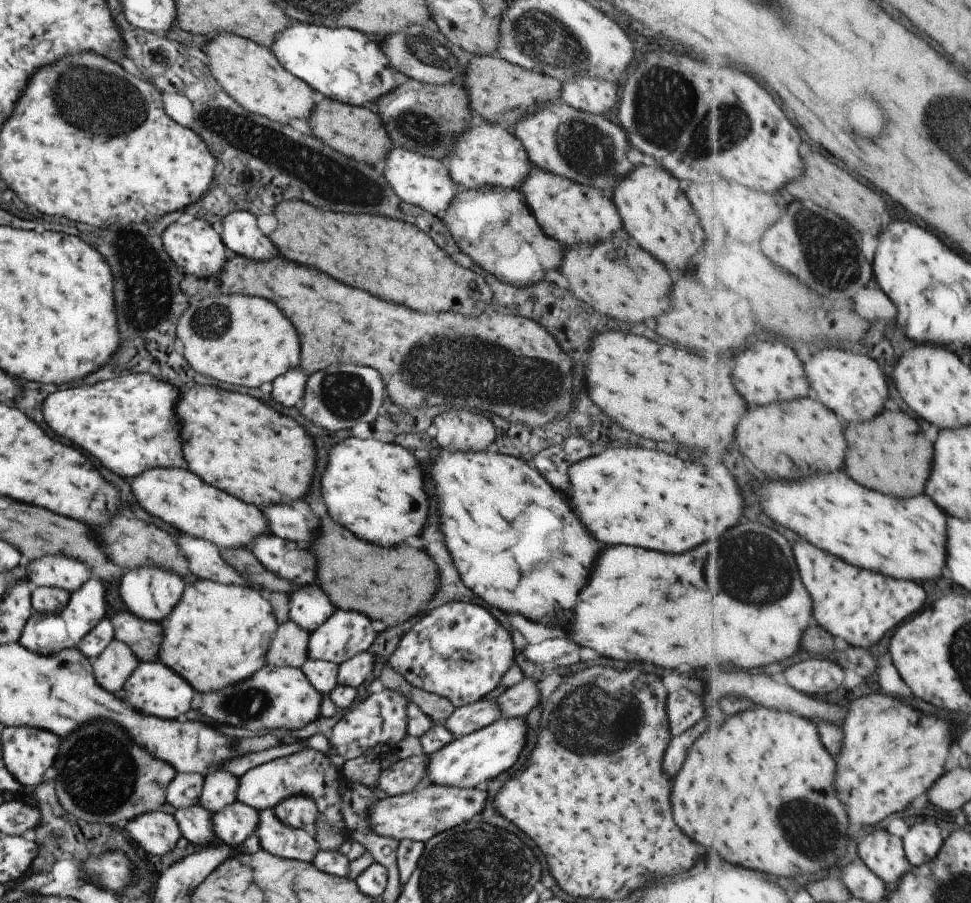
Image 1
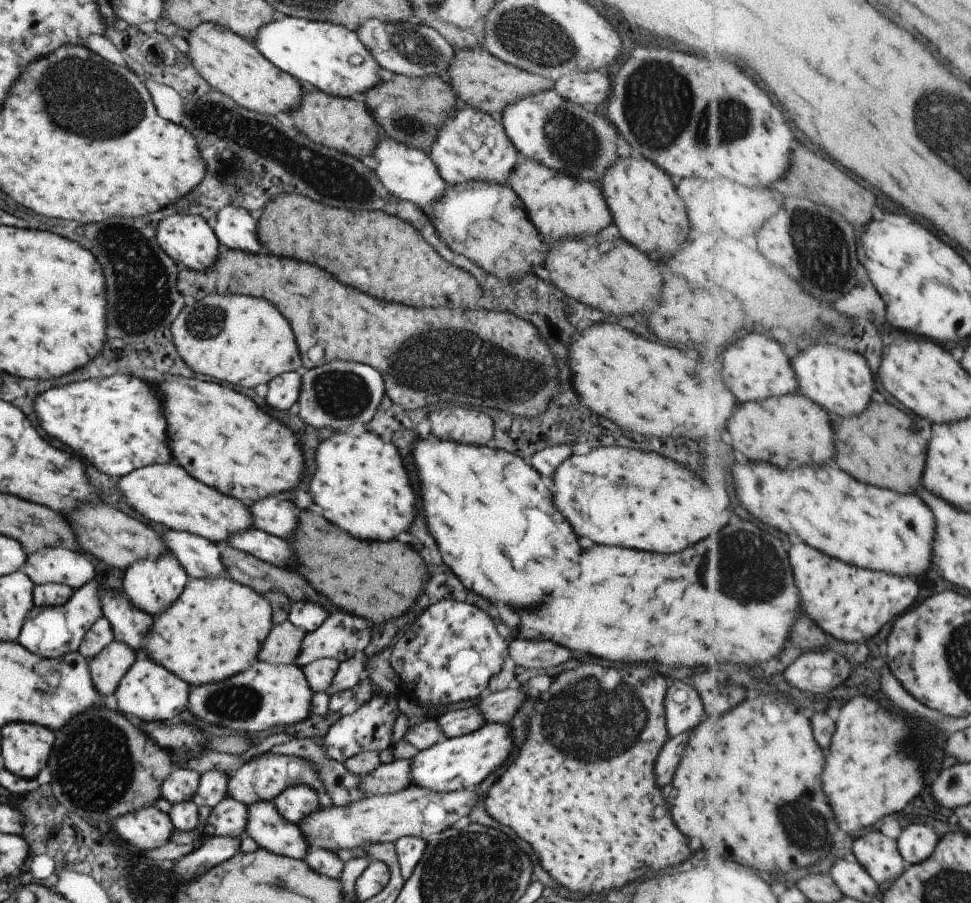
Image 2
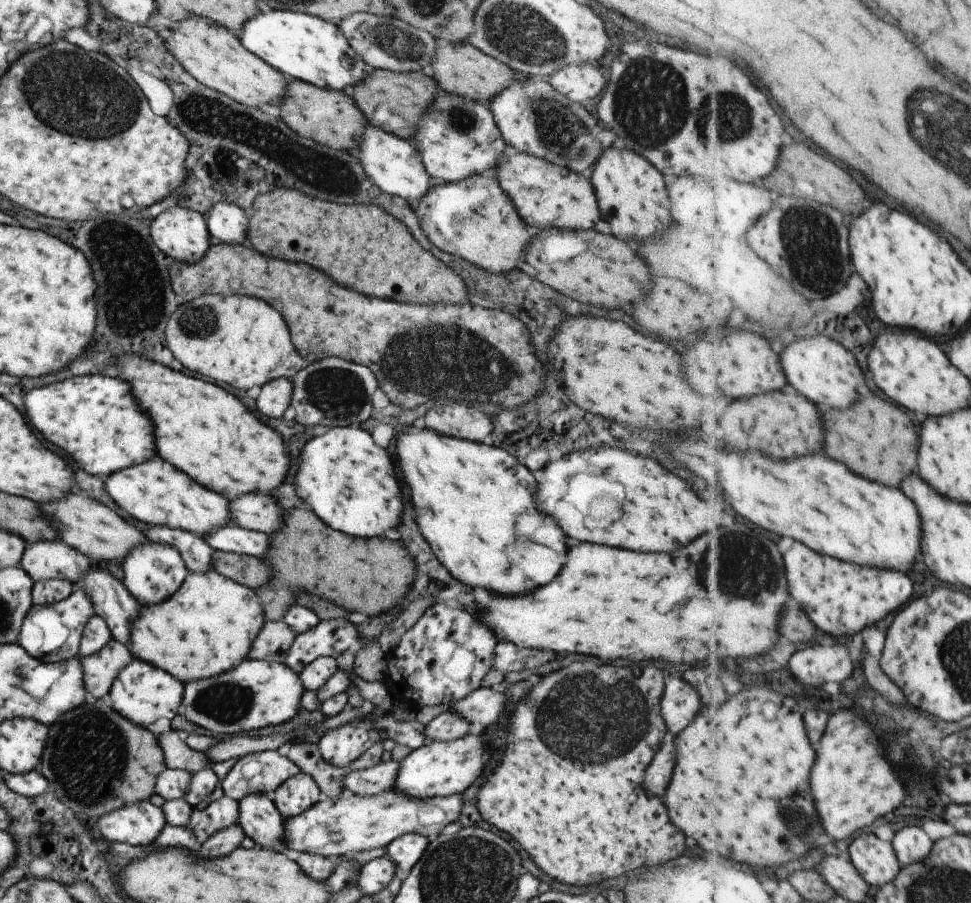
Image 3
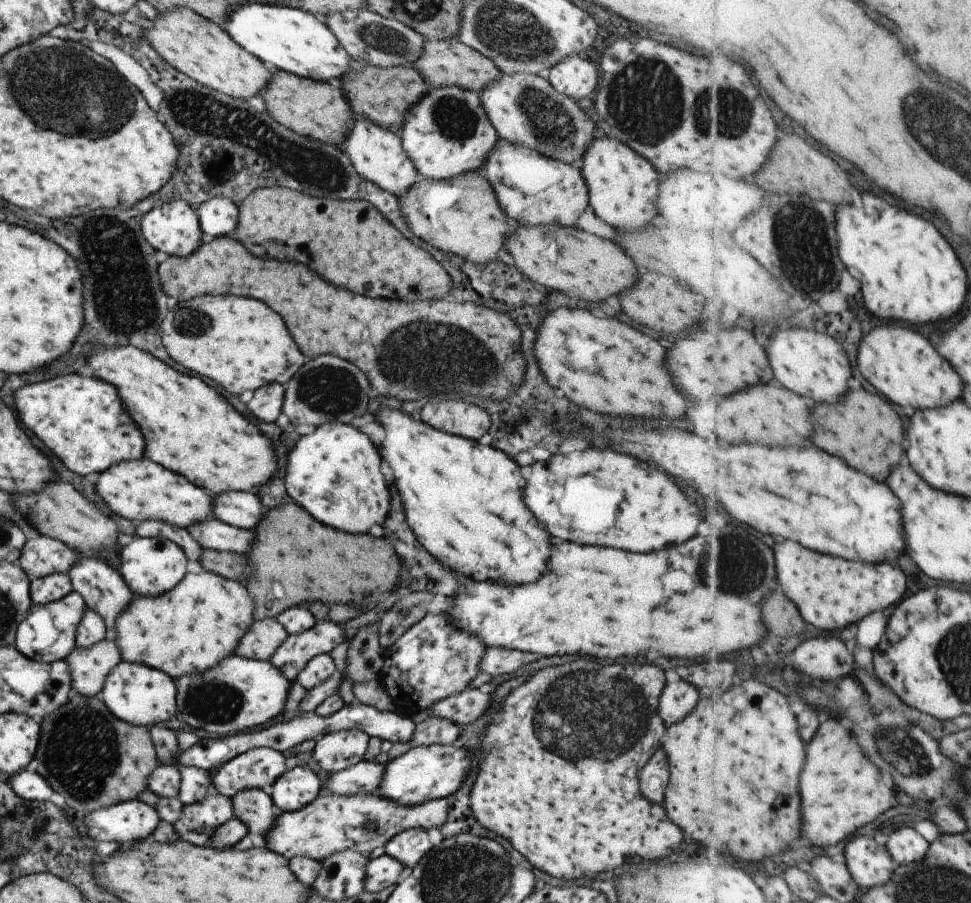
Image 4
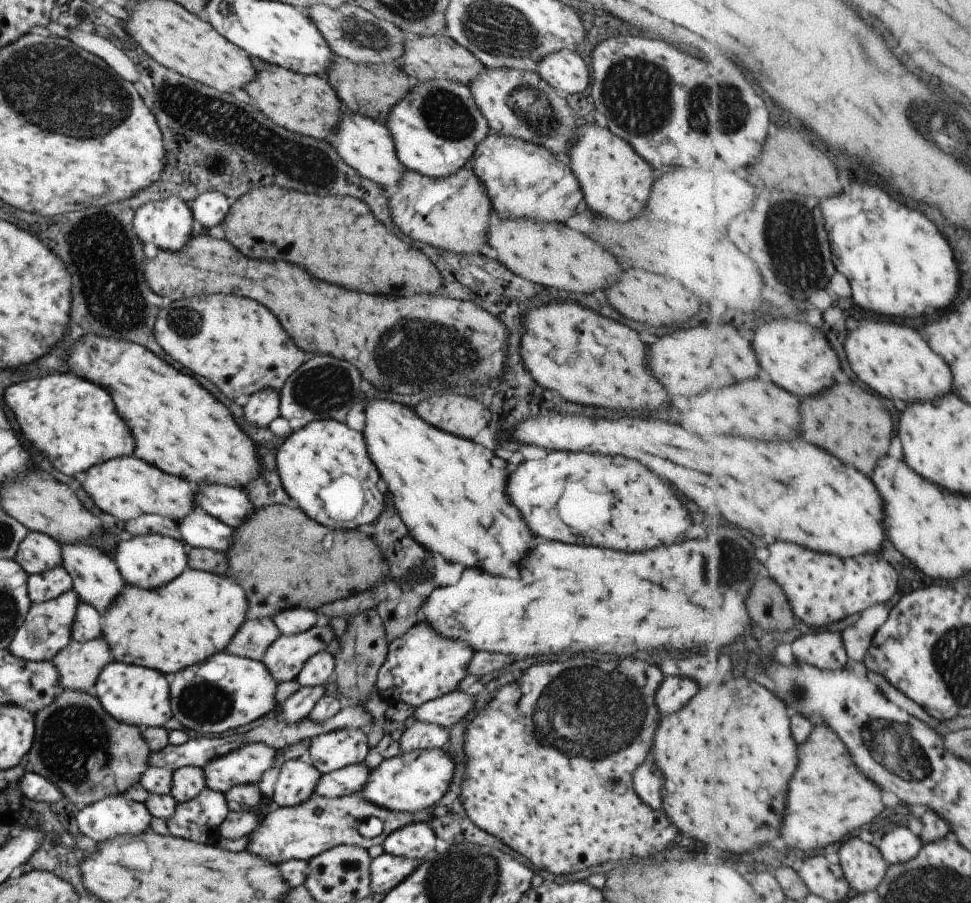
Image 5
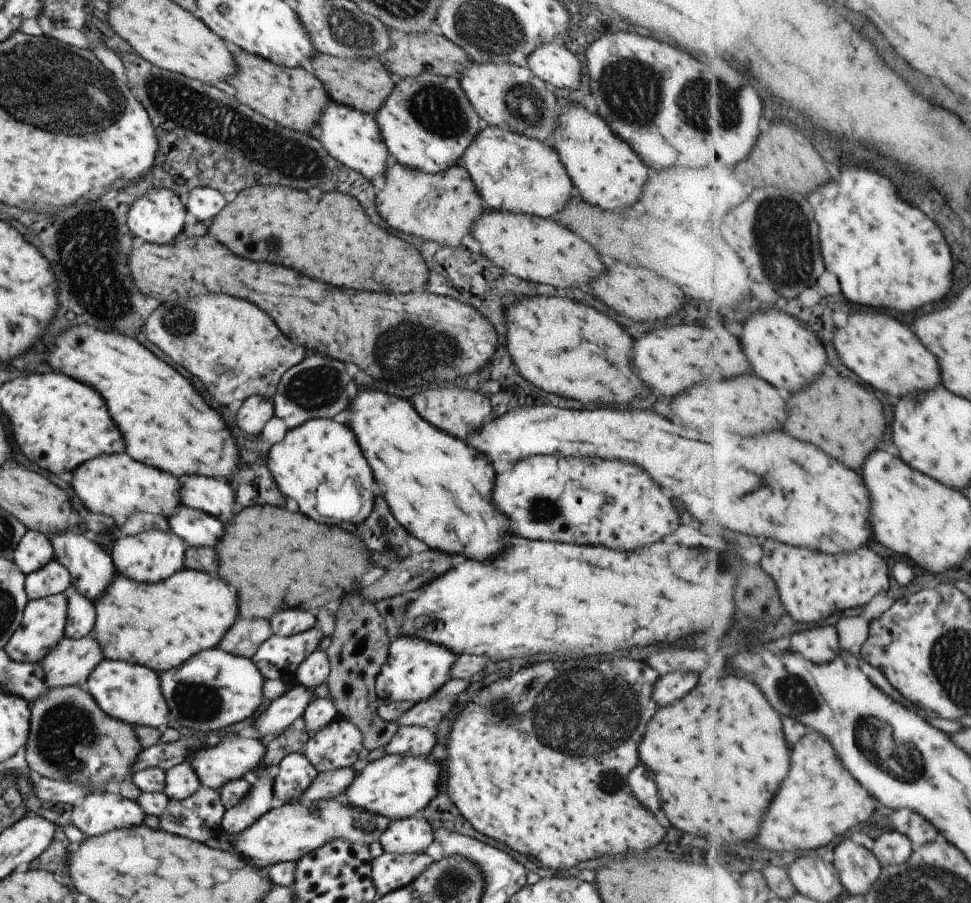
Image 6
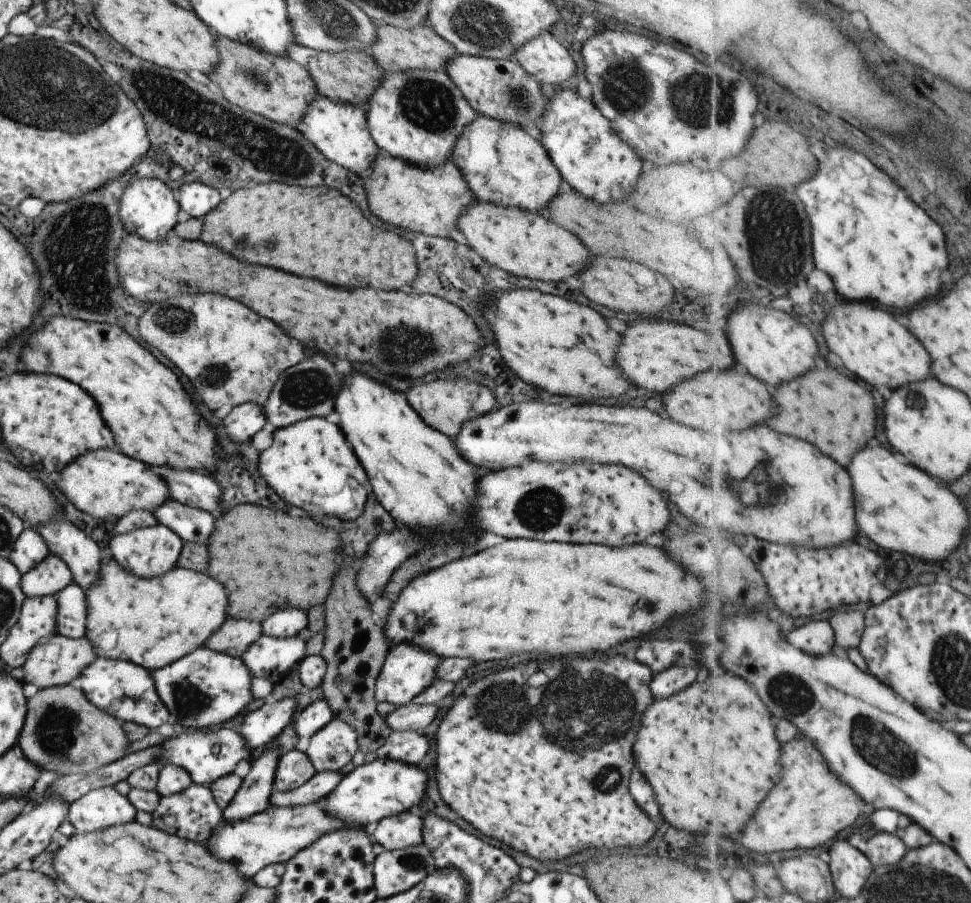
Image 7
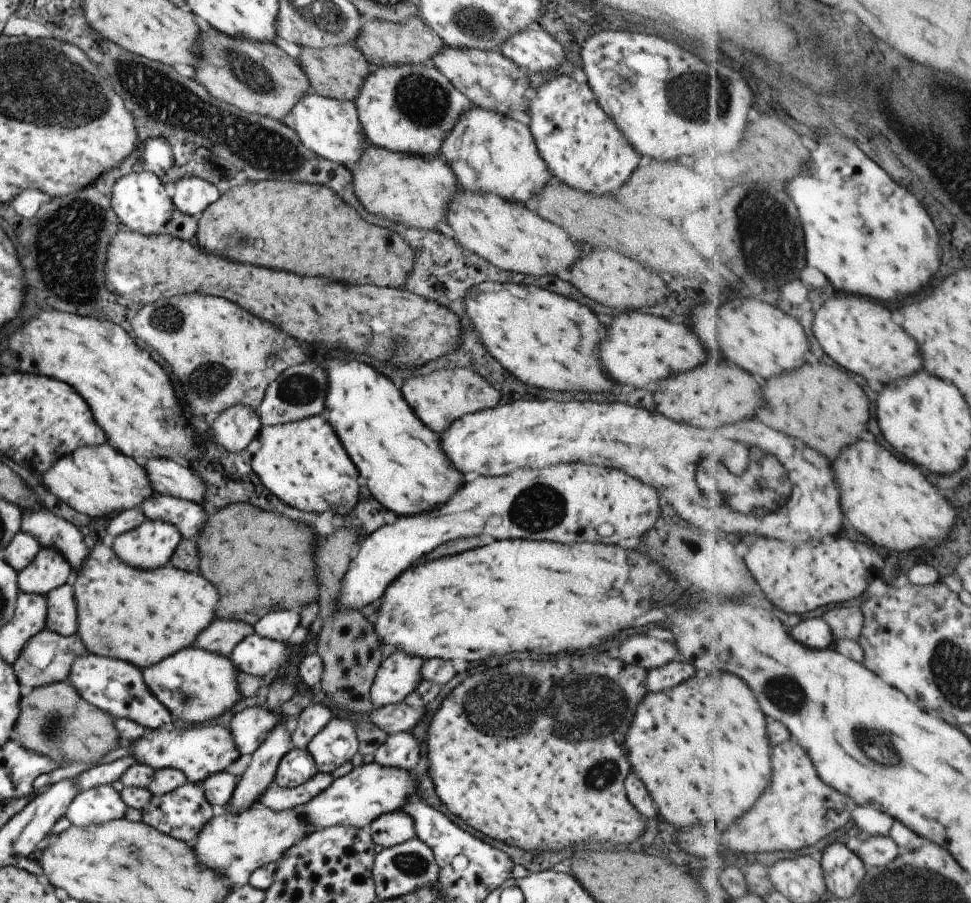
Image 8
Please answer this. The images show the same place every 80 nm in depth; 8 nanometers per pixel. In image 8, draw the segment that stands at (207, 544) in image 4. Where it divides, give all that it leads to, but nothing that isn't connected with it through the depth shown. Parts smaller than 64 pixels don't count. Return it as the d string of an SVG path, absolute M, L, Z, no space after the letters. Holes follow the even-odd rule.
M153 494L141 504L143 514L152 521L165 521L176 526L183 539L194 539L205 526L208 518L199 503Z

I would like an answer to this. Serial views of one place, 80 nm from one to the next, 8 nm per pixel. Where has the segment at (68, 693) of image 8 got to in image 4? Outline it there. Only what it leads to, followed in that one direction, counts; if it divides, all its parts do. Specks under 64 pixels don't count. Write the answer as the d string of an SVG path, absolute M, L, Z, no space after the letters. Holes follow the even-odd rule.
M70 690L69 700L44 716L39 726L40 739L34 754L37 762L35 772L45 779L53 791L61 794L65 798L65 804L75 812L87 814L136 798L145 790L150 774L159 766L149 728L130 725L115 718L98 696L85 697Z

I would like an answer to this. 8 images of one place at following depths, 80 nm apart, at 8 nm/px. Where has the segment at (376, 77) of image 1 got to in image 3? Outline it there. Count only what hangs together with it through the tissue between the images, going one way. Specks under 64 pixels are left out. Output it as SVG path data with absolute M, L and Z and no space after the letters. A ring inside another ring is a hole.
M261 11L251 17L236 33L240 43L253 54L256 54L263 62L278 70L285 77L312 84L317 88L341 91L343 86L354 86L361 83L365 77L365 61L349 46L344 34L338 30L338 26L325 22L320 18L303 13L289 11Z

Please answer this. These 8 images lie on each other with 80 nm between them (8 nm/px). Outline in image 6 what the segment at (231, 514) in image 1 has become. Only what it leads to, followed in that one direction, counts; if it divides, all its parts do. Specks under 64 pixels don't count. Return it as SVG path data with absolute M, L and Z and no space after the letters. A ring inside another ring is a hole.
M127 454L99 456L85 462L85 466L73 470L71 486L85 508L95 514L111 517L116 526L123 524L129 516L137 513L169 516L178 506L181 506L178 494L181 484L177 484L173 476L143 466L131 460Z

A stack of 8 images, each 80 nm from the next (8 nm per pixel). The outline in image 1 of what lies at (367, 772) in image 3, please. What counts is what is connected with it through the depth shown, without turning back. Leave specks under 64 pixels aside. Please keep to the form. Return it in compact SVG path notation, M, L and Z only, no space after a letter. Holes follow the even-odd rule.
M423 753L399 759L389 769L380 772L375 787L389 797L411 792L421 780L426 782L428 756Z

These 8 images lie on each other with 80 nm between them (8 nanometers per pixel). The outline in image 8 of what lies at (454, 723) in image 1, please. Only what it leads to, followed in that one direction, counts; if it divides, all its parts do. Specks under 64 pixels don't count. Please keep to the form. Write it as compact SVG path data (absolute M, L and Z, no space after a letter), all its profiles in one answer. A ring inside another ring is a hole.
M411 733L387 735L383 744L375 750L373 760L384 767L409 771L419 760L419 742Z

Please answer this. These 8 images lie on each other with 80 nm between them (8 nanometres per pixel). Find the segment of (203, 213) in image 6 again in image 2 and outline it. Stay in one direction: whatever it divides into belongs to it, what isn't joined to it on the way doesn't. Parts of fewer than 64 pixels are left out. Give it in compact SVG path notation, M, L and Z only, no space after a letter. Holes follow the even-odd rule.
M231 205L221 207L215 216L213 232L218 242L228 249L251 254L262 252L256 232L256 220L245 209Z

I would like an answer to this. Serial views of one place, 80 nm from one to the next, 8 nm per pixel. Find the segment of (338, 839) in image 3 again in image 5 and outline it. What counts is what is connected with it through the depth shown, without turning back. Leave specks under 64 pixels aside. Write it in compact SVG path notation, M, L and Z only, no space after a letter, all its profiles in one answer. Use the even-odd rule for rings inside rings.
M358 793L333 798L315 795L298 805L278 807L275 812L267 812L261 817L255 839L253 842L249 840L246 850L276 865L289 859L308 861L337 845L355 845L367 850L369 846L381 844L385 837L395 829L409 823L426 823L432 816L431 812L433 812L433 807L414 813L387 810L385 807L366 801ZM369 816L379 818L383 823L383 828L376 837L366 839L359 835L357 828Z

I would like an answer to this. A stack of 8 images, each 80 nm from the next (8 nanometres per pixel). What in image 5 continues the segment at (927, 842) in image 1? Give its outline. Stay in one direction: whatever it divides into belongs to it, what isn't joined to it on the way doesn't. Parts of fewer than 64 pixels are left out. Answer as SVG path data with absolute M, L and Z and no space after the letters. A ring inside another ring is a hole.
M897 827L882 837L879 848L890 865L902 865L913 860L925 846L924 840L909 828Z

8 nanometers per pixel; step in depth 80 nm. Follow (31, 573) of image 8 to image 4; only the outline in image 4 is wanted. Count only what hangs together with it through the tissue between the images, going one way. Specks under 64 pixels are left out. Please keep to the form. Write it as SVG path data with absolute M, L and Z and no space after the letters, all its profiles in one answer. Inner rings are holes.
M63 573L32 578L28 585L31 602L36 605L56 601L72 591L70 578Z

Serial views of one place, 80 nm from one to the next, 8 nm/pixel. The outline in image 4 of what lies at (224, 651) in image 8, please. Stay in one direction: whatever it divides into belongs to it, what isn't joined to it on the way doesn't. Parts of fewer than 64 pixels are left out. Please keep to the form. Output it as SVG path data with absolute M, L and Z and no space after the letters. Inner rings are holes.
M275 619L253 621L240 638L233 654L244 659L268 661L287 635L286 630Z

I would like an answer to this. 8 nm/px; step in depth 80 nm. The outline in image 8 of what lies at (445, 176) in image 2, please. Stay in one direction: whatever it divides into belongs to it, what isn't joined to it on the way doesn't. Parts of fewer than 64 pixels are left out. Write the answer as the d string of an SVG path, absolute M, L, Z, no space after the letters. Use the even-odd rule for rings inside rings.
M427 64L372 67L353 102L369 144L393 152L435 156L442 140L471 106L464 94Z

